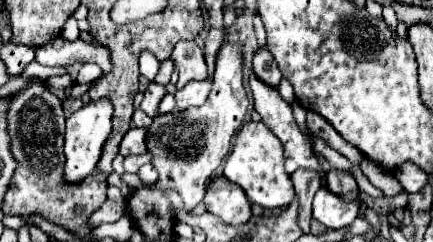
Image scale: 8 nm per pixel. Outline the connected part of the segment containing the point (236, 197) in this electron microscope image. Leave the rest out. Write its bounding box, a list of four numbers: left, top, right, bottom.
[204,174,252,224]

